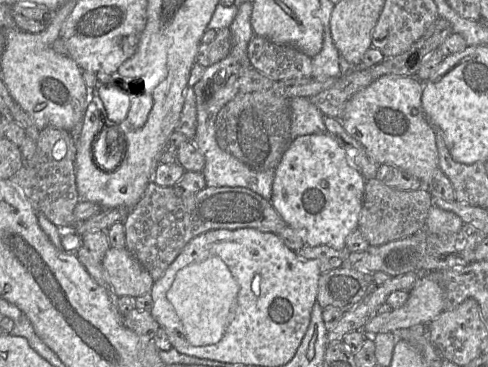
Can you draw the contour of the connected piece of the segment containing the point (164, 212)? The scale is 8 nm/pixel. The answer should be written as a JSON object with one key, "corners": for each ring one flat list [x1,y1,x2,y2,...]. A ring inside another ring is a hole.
{"corners":[[150,181,139,202,127,213,123,226,126,249,155,281,192,238,206,231,255,228,278,233,288,225,271,201,245,187,206,187,193,195,179,197,172,187,161,187]]}

